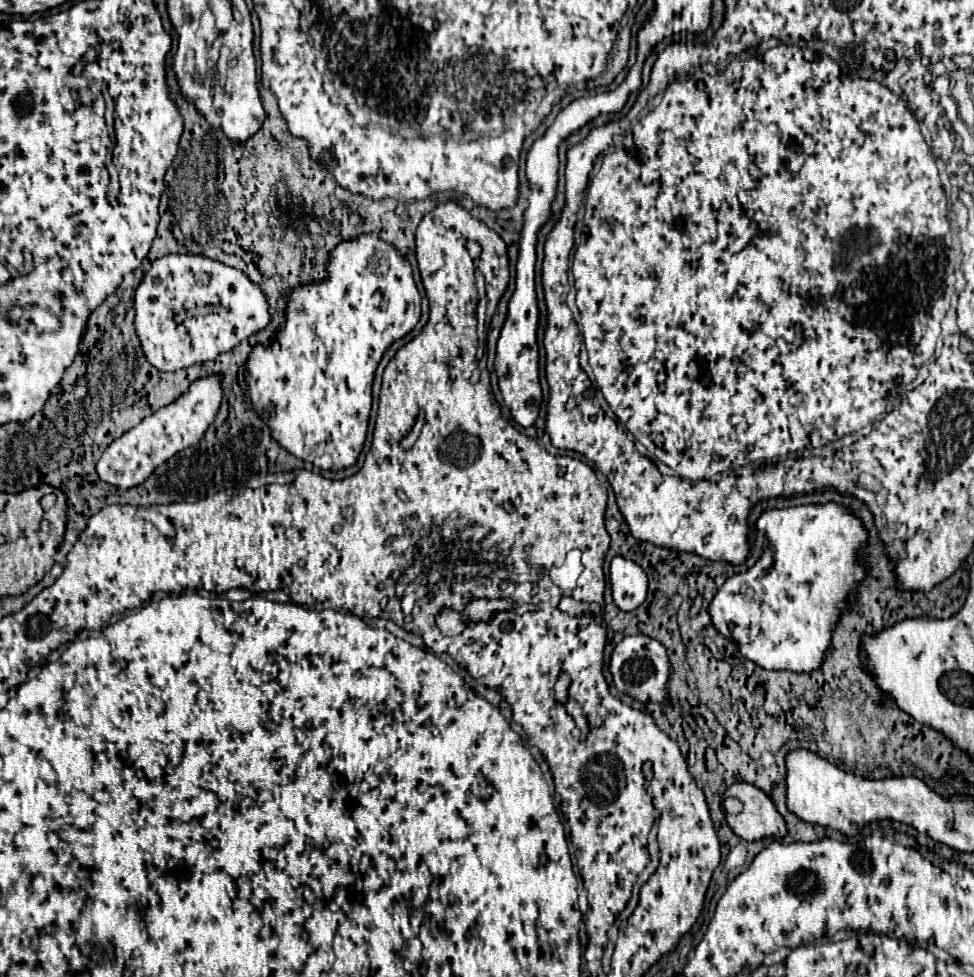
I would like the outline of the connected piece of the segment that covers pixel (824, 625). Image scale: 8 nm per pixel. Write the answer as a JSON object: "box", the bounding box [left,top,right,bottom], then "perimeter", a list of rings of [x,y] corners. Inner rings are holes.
{"box":[709,503,867,671],"perimeter":[[[835,503],[805,505],[789,509],[765,511],[757,529],[765,531],[771,547],[763,557],[745,573],[729,577],[715,593],[709,615],[713,627],[727,639],[735,639],[743,657],[763,669],[787,669],[787,671],[813,671],[821,665],[823,655],[831,643],[835,621],[847,611],[847,599],[851,599],[855,585],[863,579],[863,569],[857,563],[857,551],[867,541],[867,533],[857,517]]]}

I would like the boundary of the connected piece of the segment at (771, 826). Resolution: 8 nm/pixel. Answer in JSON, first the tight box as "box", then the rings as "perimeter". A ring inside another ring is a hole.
{"box":[725,781,787,841],"perimeter":[[[739,781],[731,785],[725,795],[737,797],[743,803],[739,815],[727,815],[727,823],[735,835],[743,841],[757,841],[763,837],[785,837],[787,827],[783,817],[777,813],[773,801],[755,785]]]}

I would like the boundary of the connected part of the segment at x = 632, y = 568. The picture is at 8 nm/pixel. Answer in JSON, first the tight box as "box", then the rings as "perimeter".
{"box":[609,557,647,611],"perimeter":[[[615,557],[611,561],[609,579],[611,579],[615,605],[621,611],[633,611],[645,601],[647,575],[637,563],[623,557]]]}

